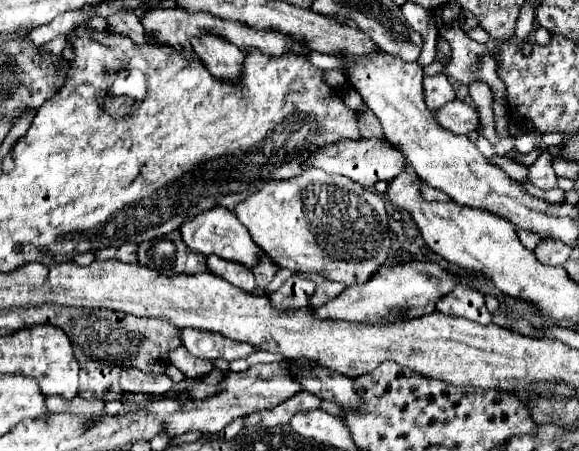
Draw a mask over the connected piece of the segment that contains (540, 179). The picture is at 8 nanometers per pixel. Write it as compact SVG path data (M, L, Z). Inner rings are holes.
M544 151L530 167L528 167L528 181L540 189L554 189L556 187L556 173L552 169L552 155Z

